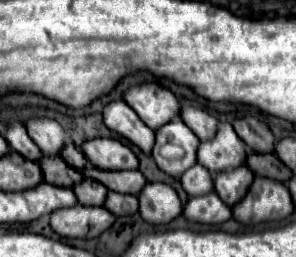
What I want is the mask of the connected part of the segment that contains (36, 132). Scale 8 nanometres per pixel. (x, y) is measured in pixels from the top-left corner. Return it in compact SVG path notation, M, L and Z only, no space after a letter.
M28 118L26 120L28 136L44 154L58 154L66 142L66 134L56 120L50 118Z

